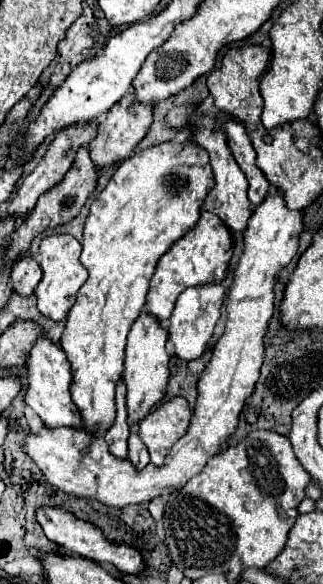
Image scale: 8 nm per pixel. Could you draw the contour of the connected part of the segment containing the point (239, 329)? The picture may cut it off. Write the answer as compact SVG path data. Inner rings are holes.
M281 190L271 192L253 210L249 228L245 230L245 252L233 270L233 284L227 292L229 300L225 306L229 320L225 332L217 340L211 362L197 384L199 396L191 428L171 448L163 466L147 464L147 468L137 470L127 458L119 460L113 456L101 436L89 436L89 432L75 428L43 428L25 438L25 452L47 476L47 482L77 498L97 500L111 508L125 508L129 504L149 502L157 496L169 496L197 476L207 460L215 456L219 446L235 432L245 400L253 392L263 360L263 334L273 316L275 274L297 254L303 228L303 212L289 210Z

